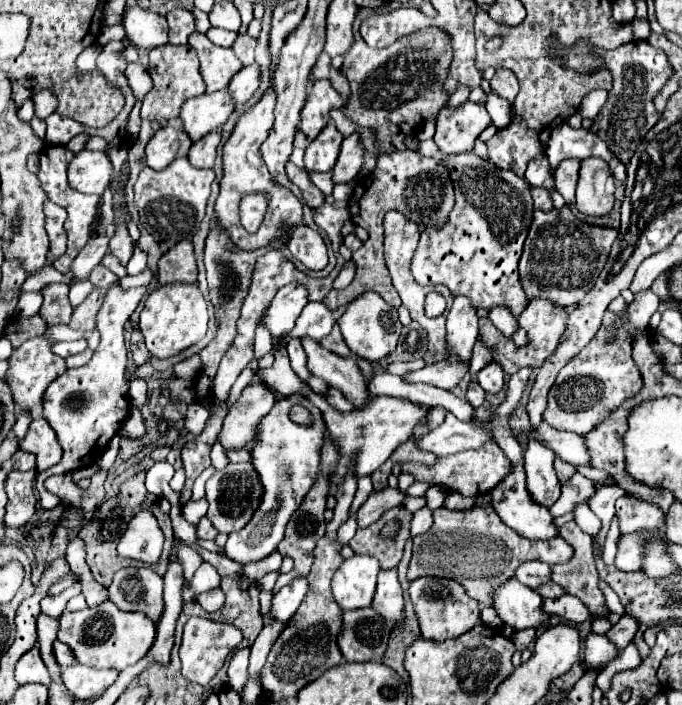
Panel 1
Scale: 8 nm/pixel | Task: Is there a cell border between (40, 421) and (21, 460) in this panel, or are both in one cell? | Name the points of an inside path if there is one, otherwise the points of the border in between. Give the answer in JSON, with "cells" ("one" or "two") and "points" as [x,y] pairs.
{"cells":"two","points":[[19,449],[34,454],[37,469]]}

